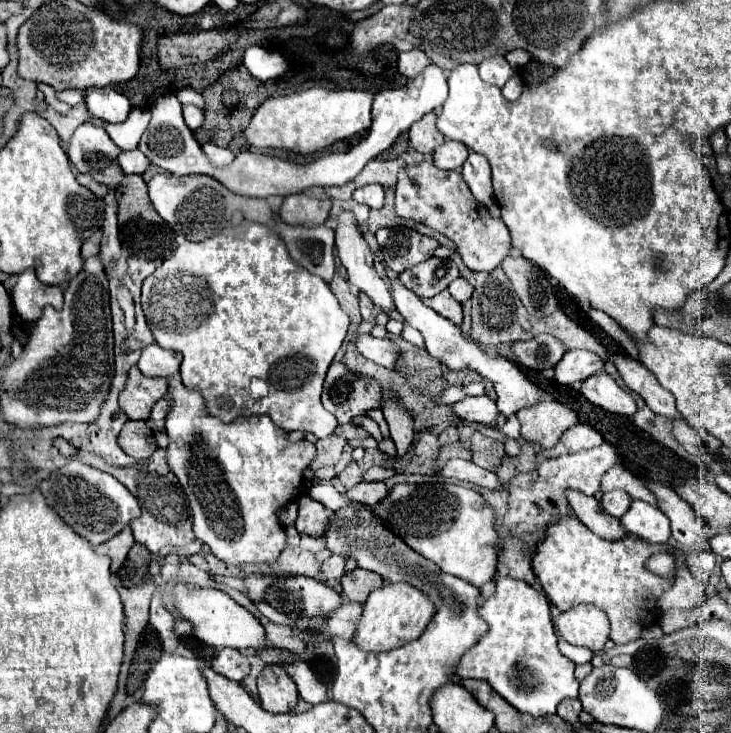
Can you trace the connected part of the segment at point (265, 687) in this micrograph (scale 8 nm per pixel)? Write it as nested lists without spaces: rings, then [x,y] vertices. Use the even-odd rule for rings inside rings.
[[[265,665],[257,677],[259,699],[265,711],[269,713],[289,713],[297,705],[297,685],[287,677],[285,667]]]

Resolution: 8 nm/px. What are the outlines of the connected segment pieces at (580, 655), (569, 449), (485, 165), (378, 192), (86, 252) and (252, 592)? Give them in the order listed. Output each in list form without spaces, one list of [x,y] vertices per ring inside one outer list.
[[[559,639],[559,651],[569,657],[573,663],[587,663],[591,661],[593,653],[589,649],[583,649],[583,647],[575,647],[575,645],[569,645],[565,639]]]
[[[573,425],[569,431],[565,431],[559,439],[559,443],[551,449],[543,449],[541,457],[557,457],[563,453],[577,453],[581,449],[593,449],[603,443],[603,437],[589,425]]]
[[[471,151],[467,161],[461,167],[461,175],[465,177],[465,183],[469,185],[469,189],[477,201],[481,201],[485,207],[493,205],[491,169],[489,169],[489,161],[483,155]]]
[[[367,185],[367,187],[359,187],[355,193],[353,193],[353,199],[357,203],[365,203],[369,205],[371,209],[379,209],[383,207],[383,197],[385,197],[385,191],[381,185]]]
[[[98,229],[97,233],[93,233],[85,243],[83,243],[83,249],[81,249],[81,255],[83,255],[83,259],[87,259],[87,257],[91,257],[91,255],[95,255],[97,251],[99,251],[99,241],[101,241],[102,230]]]
[[[249,575],[245,577],[245,585],[247,585],[247,595],[249,599],[263,599],[267,587],[273,583],[275,577],[265,577],[265,575]]]

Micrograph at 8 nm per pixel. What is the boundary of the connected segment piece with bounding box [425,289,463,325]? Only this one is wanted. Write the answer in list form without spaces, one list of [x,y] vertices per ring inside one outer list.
[[[445,289],[445,291],[441,291],[439,295],[431,297],[431,299],[425,299],[425,303],[427,303],[433,311],[437,311],[439,315],[447,317],[449,321],[453,321],[455,325],[461,325],[461,321],[463,321],[461,305],[453,299],[453,295],[449,295],[449,291],[447,291],[447,289]]]

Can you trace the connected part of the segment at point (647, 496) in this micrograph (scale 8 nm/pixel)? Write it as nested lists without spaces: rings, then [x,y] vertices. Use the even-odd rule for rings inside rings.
[[[617,463],[617,467],[611,467],[603,477],[601,477],[601,491],[613,491],[613,489],[625,489],[633,499],[641,499],[647,503],[655,505],[653,493],[637,479],[629,469]]]

